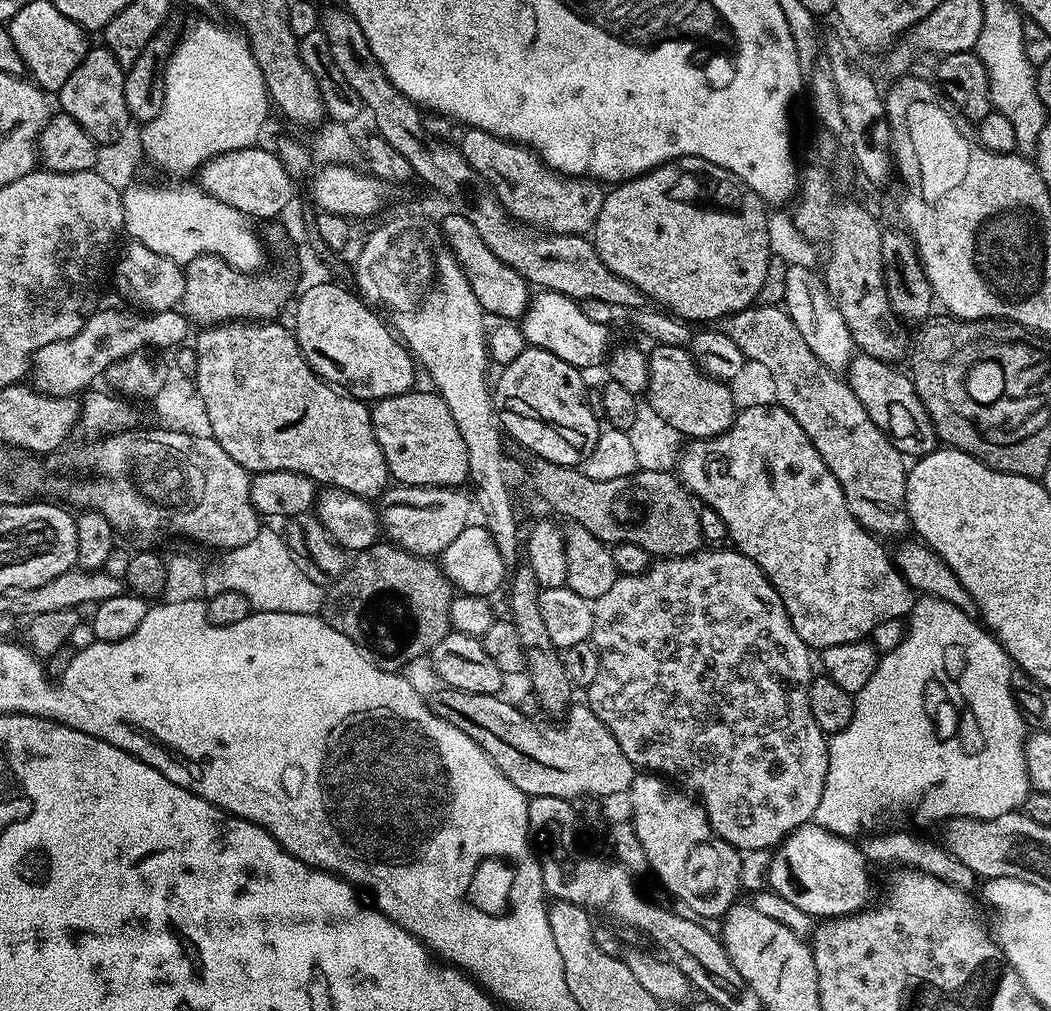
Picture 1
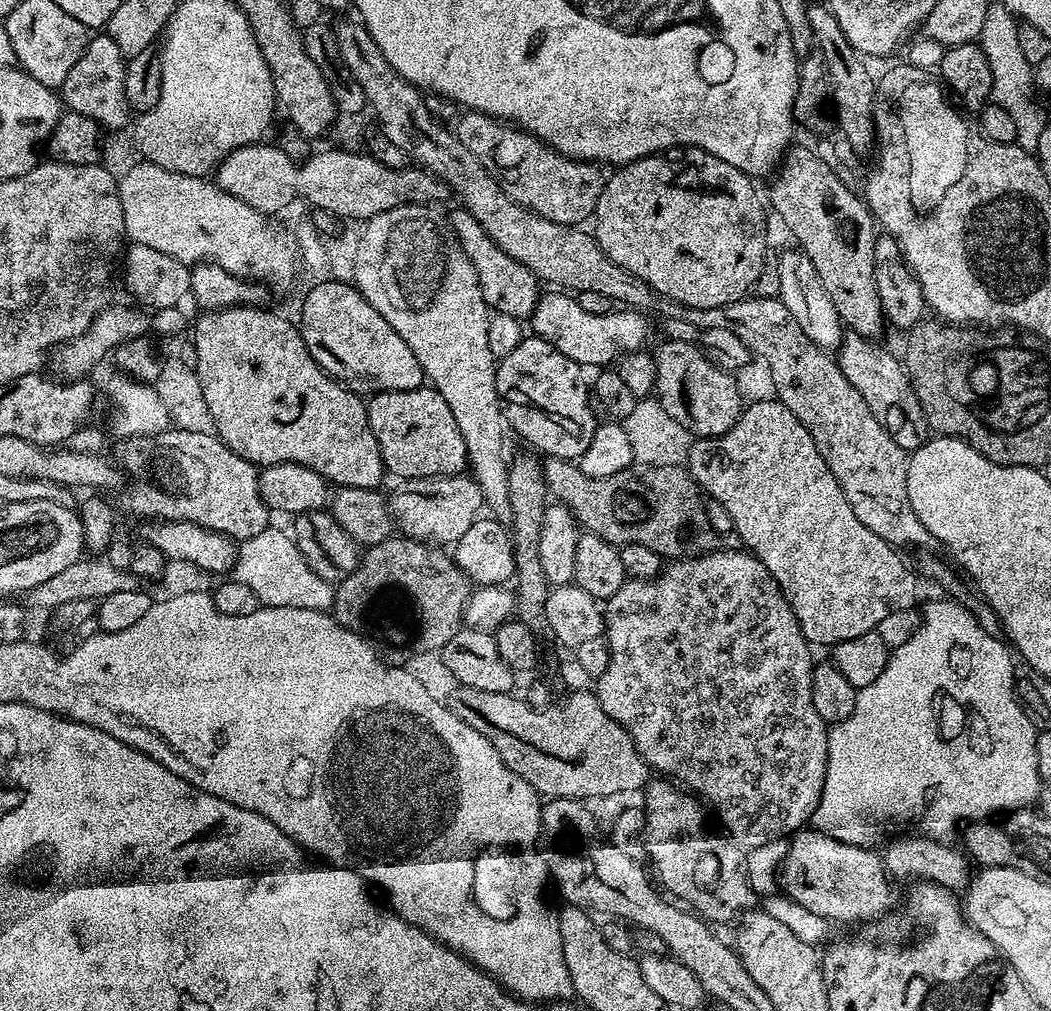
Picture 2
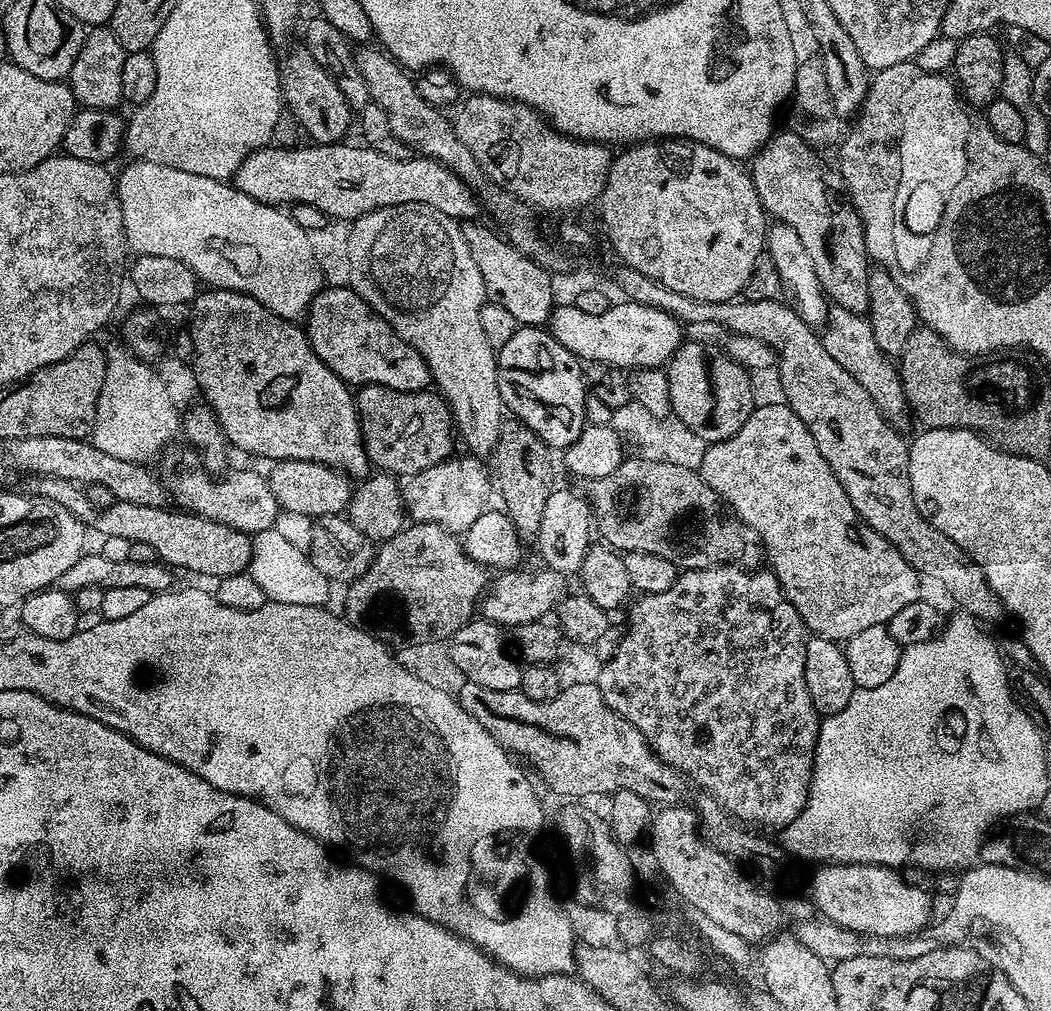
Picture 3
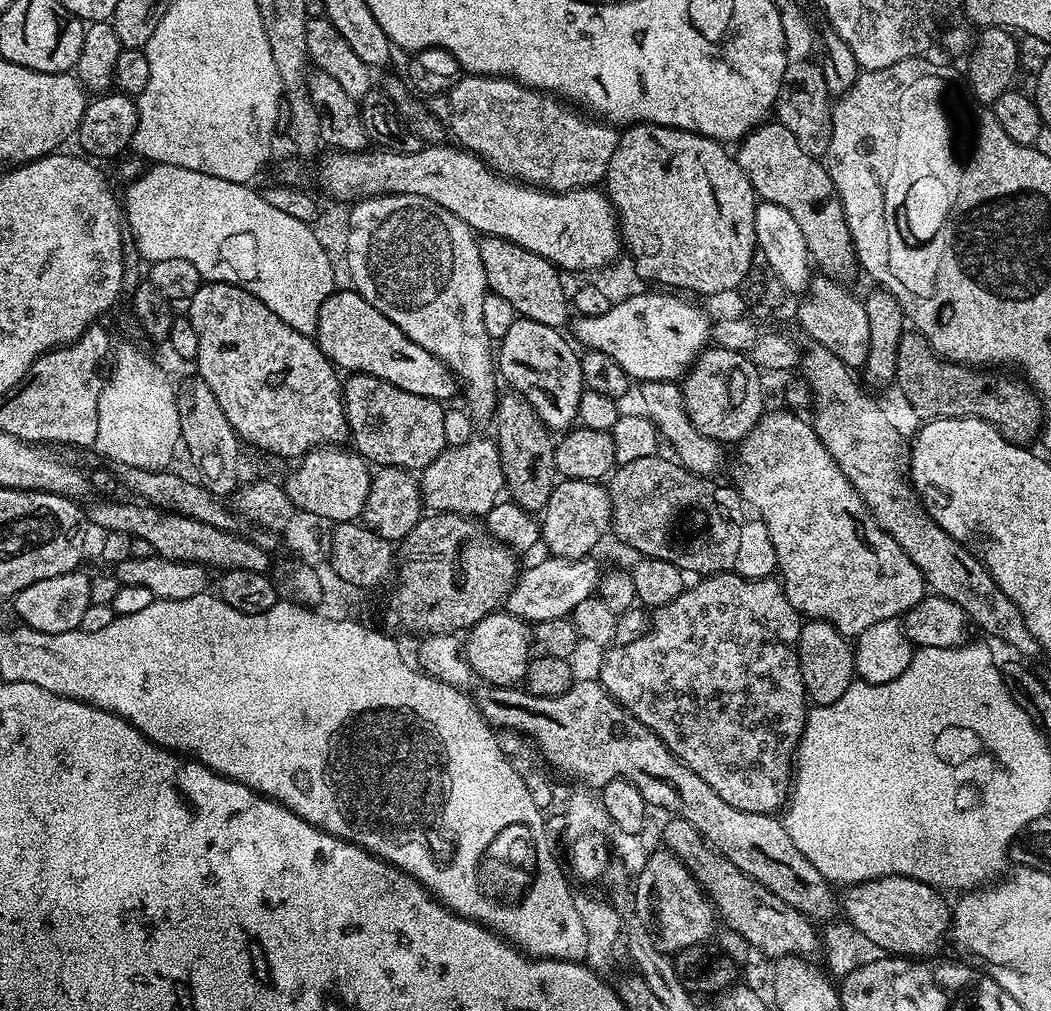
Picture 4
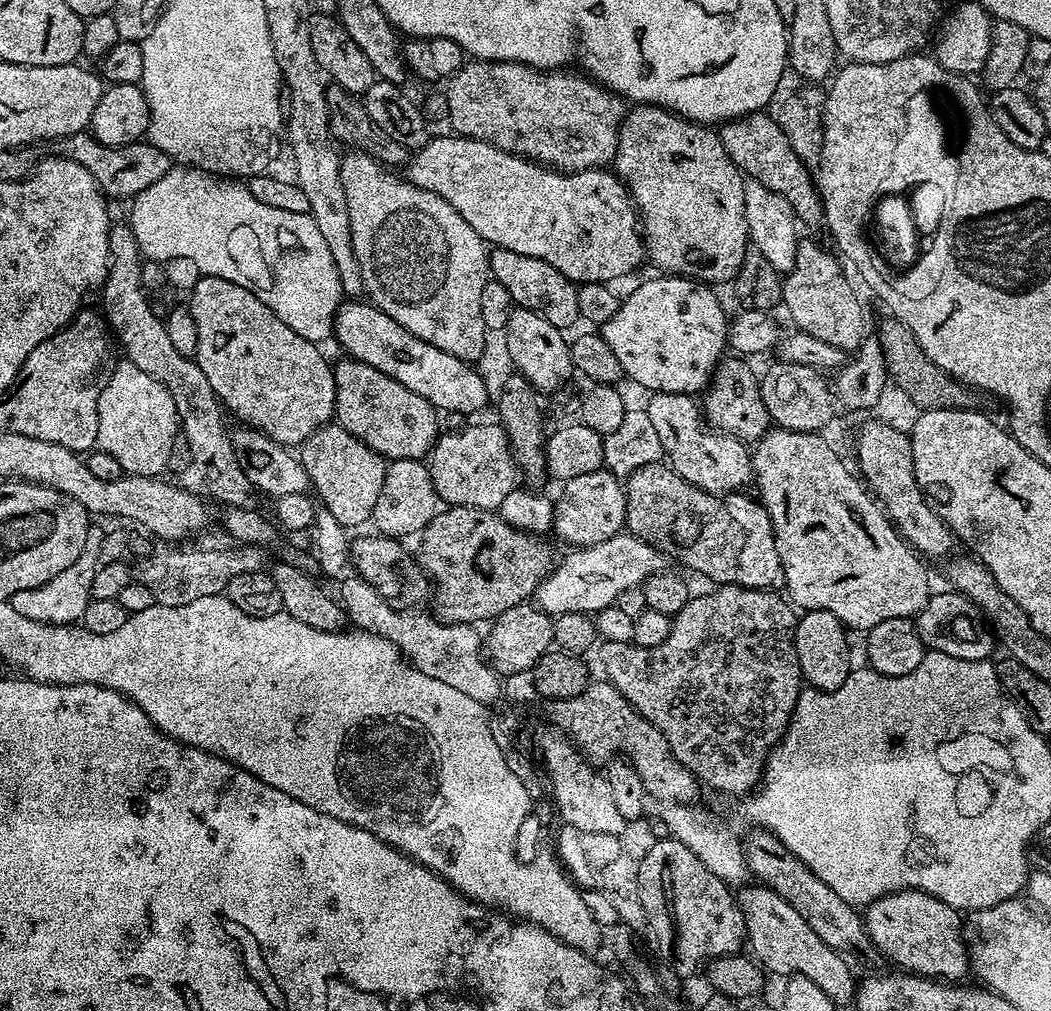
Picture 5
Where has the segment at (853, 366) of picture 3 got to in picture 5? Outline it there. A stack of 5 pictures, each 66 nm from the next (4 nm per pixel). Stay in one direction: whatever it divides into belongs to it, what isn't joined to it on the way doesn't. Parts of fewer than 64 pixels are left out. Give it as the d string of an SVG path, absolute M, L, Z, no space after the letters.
M801 239L797 243L794 266L782 280L782 308L788 311L789 318L796 323L793 325L799 331L814 334L814 338L830 342L830 346L838 346L846 354L852 354L859 349L866 336L864 308L860 305L851 282L840 269L841 261L829 252L812 240Z

